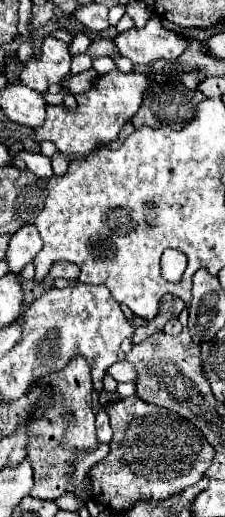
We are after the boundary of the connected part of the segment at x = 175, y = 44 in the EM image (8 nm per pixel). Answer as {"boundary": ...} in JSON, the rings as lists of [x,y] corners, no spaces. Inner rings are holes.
{"boundary":[[[151,17],[141,29],[127,29],[113,39],[117,55],[137,63],[151,63],[159,57],[175,59],[187,49],[187,41],[161,25],[159,17]]]}

